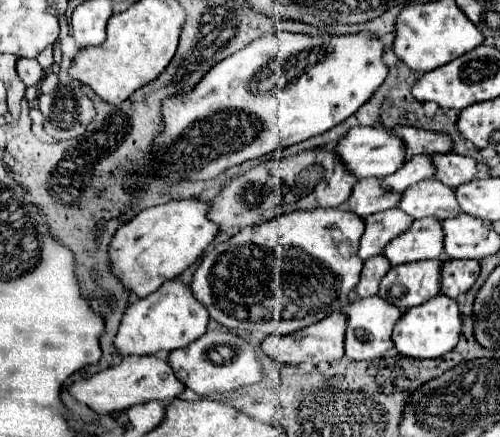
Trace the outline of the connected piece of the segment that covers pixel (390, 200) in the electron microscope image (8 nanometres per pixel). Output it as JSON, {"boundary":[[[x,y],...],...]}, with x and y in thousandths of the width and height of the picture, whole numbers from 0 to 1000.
{"boundary":[[[750,405],[722,410],[706,423],[706,437],[698,451],[698,478],[718,497],[734,497],[742,487],[794,474],[798,451],[802,451],[798,442],[766,437],[758,423],[758,410]]]}

